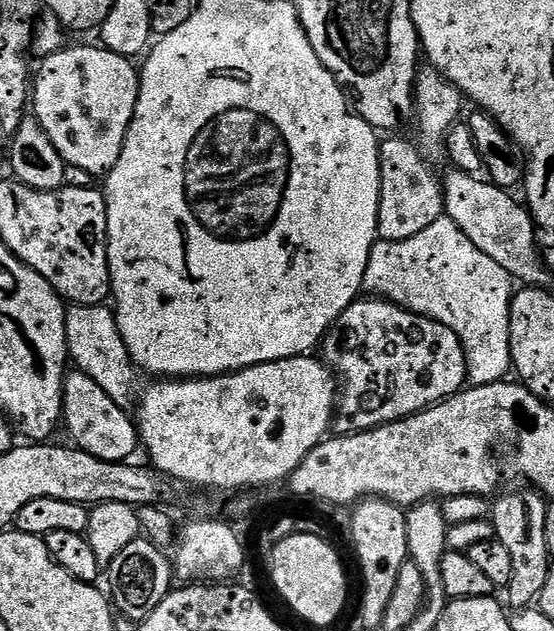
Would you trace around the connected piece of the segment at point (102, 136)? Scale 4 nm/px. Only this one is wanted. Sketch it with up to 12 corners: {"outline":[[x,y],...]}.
{"outline":[[107,48],[45,57],[32,112],[71,169],[120,158],[140,72]]}

